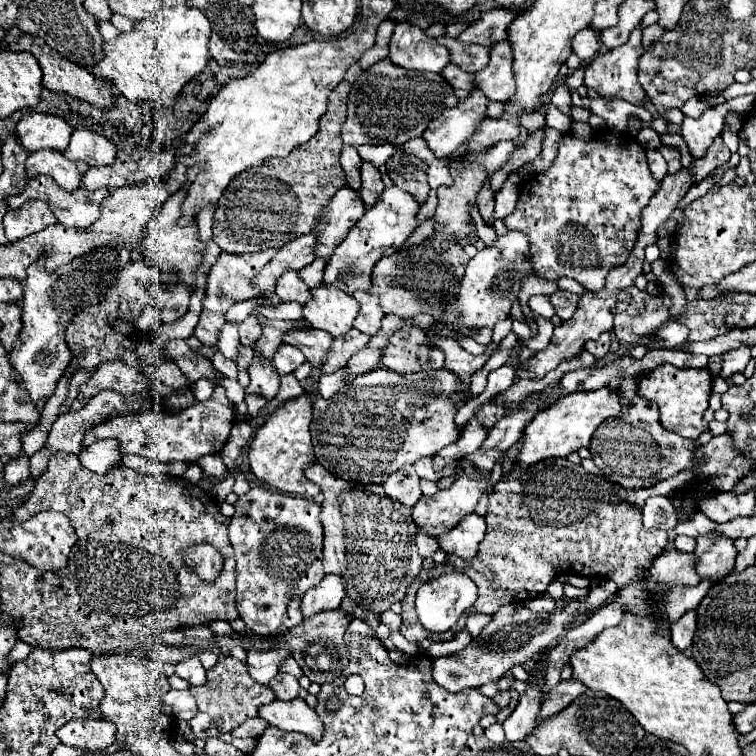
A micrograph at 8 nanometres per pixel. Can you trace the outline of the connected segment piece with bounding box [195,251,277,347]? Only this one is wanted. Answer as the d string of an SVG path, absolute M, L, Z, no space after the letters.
M221 251L215 267L211 267L211 271L209 271L207 293L205 293L205 299L203 299L203 311L201 311L199 323L195 327L195 337L201 339L201 343L205 343L207 347L215 345L217 335L219 335L221 327L225 325L225 313L229 311L229 307L233 307L239 301L257 297L255 275L261 271L261 267L265 267L273 259L275 253L277 251L259 251L259 253L253 253L253 255L229 255L229 253Z

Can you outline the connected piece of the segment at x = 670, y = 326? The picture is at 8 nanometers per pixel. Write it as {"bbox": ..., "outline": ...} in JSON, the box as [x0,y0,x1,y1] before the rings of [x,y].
{"bbox":[645,319,689,349],"outline":[[[669,319],[669,323],[661,325],[661,327],[657,329],[657,333],[655,333],[649,341],[645,341],[645,343],[649,345],[655,337],[659,337],[659,339],[663,339],[663,341],[665,341],[665,345],[663,345],[663,347],[673,349],[673,347],[677,347],[679,343],[683,343],[683,341],[687,341],[687,339],[689,339],[689,329],[687,329],[681,321],[677,321],[677,319]]]}

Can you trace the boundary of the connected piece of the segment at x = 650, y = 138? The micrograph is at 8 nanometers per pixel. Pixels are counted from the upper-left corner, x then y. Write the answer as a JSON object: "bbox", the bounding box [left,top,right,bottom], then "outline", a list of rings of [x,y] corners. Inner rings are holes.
{"bbox":[635,127,661,149],"outline":[[[648,127],[642,128],[635,139],[637,139],[637,142],[645,149],[656,149],[661,143],[660,135]]]}

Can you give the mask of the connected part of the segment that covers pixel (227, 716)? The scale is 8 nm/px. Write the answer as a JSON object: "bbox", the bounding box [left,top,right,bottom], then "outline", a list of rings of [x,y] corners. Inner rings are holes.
{"bbox":[189,657,275,739],"outline":[[[221,657],[213,669],[207,671],[207,683],[199,685],[199,687],[191,687],[193,697],[197,699],[197,715],[189,721],[193,733],[199,739],[207,739],[207,737],[219,737],[227,731],[233,731],[235,727],[239,727],[247,717],[255,717],[259,707],[275,701],[275,693],[273,689],[269,689],[269,685],[261,685],[257,681],[253,681],[253,677],[249,675],[249,671],[245,671],[245,663],[235,659],[235,657]],[[221,685],[231,685],[231,695],[229,695],[229,687],[221,687]],[[227,691],[227,695],[225,695]]]}

